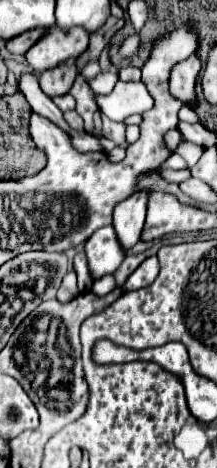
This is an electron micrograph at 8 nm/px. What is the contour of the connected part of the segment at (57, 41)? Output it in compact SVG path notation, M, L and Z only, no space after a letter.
M53 25L25 53L25 59L35 71L47 71L67 61L69 57L79 57L87 49L87 45L89 45L89 31L85 31L83 27L61 31L61 27Z

